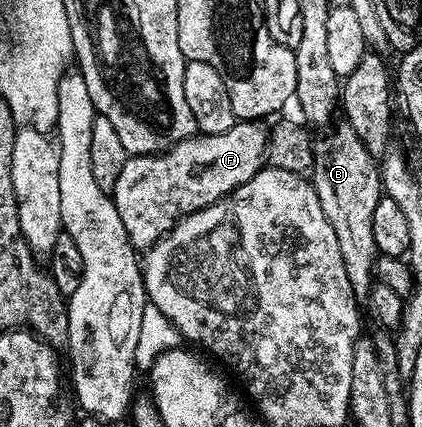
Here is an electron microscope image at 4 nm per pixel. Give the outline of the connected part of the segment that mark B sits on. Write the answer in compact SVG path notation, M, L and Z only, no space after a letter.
M343 119L331 126L325 137L317 136L312 143L314 163L310 180L318 195L318 203L322 203L322 212L330 219L330 227L334 227L334 236L338 239L338 247L342 250L342 263L346 263L346 276L350 278L350 287L358 299L367 298L374 284L376 271L376 244L374 243L374 207L378 207L382 196L380 165L377 158L372 157L366 147L362 147L362 139L358 139L354 127Z

